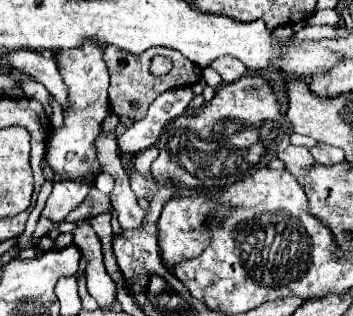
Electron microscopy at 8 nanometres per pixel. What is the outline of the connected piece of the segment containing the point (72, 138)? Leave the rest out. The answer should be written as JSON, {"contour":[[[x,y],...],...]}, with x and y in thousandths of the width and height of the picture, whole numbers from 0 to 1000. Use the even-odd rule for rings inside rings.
{"contour":[[[244,133],[221,158],[164,158],[159,196],[198,285],[198,348],[181,354],[181,399],[136,443],[136,513],[153,551],[170,557],[232,557],[244,544],[283,544],[283,519],[272,506],[266,475],[266,437],[283,418],[300,364],[312,358],[306,222],[289,190],[289,152]]]}

